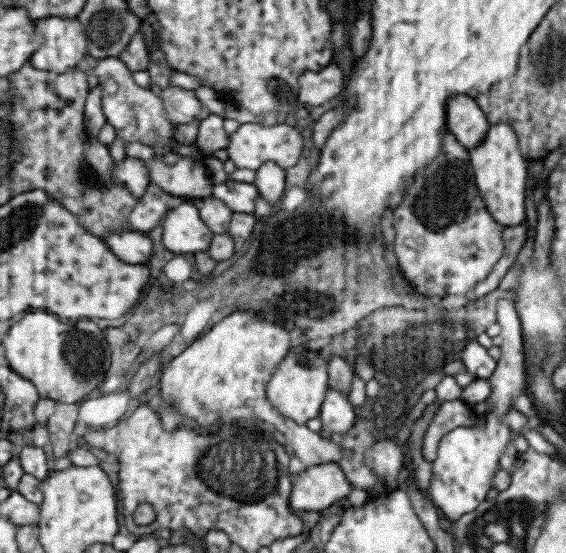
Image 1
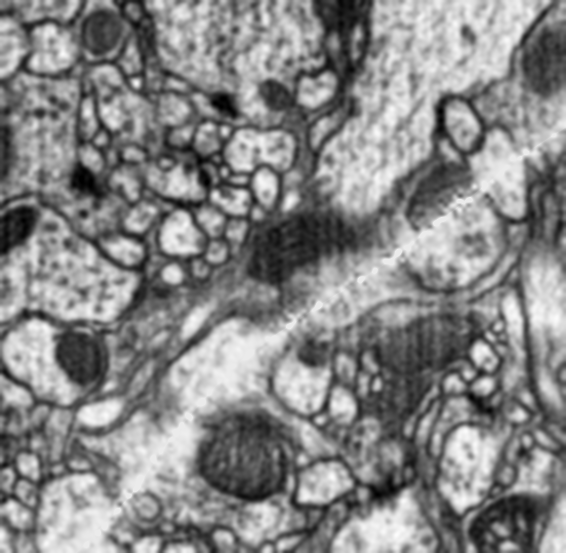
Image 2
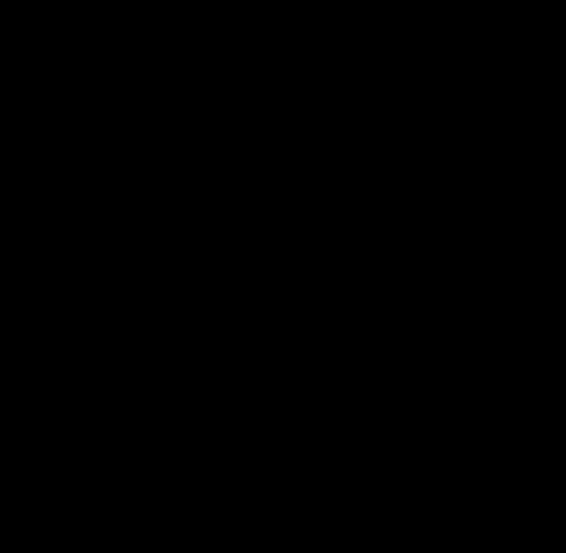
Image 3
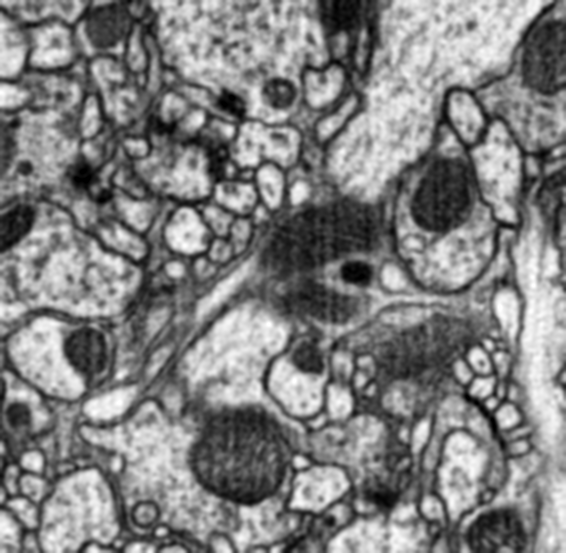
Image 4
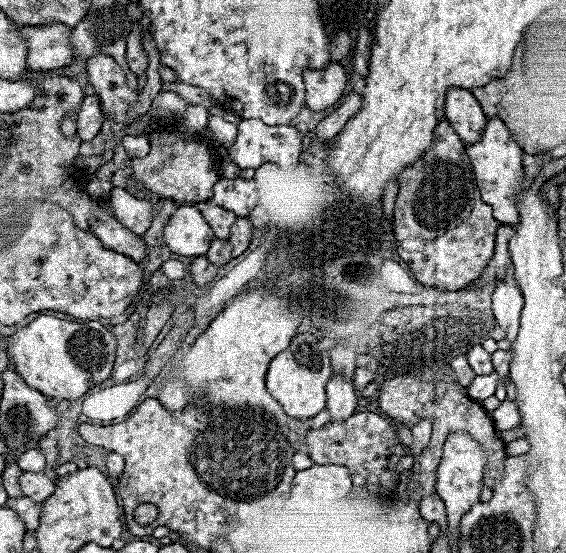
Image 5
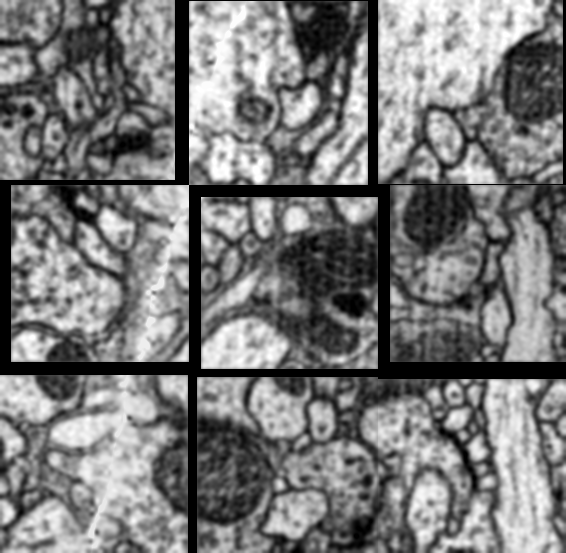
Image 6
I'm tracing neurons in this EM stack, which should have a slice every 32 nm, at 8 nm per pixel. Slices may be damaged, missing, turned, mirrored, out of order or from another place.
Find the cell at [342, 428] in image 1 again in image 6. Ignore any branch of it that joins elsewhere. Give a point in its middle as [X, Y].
[323, 419]

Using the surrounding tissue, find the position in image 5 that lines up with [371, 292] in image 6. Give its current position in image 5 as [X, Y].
[382, 260]

